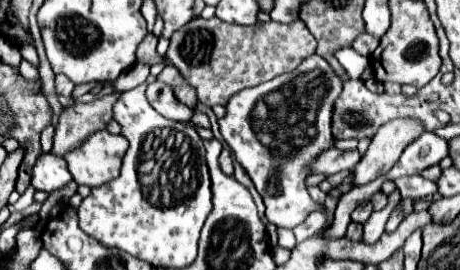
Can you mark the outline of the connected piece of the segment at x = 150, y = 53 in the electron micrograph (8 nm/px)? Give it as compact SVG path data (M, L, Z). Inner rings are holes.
M147 33L145 39L141 41L139 49L137 49L137 57L139 57L139 61L145 63L145 65L165 61L165 57L159 57L159 55L155 53L155 47L157 47L157 37L155 37L153 33Z

